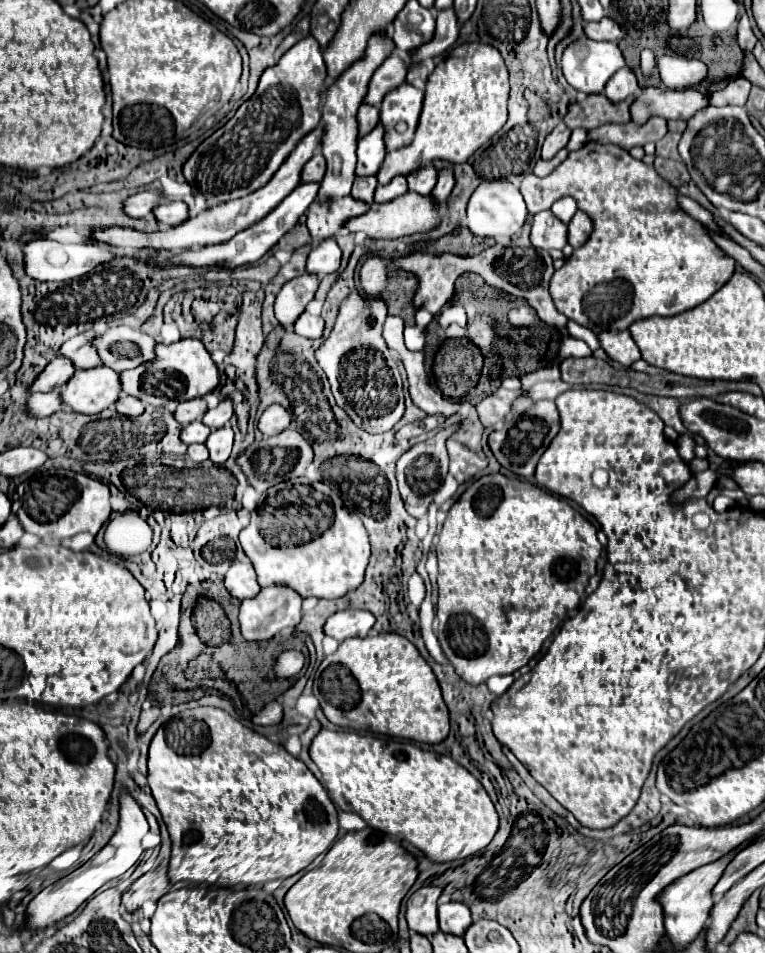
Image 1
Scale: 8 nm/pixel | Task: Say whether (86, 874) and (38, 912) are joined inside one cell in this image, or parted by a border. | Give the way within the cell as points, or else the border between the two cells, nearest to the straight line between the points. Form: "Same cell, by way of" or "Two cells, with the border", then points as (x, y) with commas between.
Same cell, by way of (63, 893)

